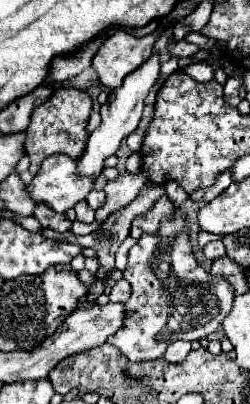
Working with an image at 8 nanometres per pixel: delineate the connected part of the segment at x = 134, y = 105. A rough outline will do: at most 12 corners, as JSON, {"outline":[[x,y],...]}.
{"outline":[[154,53],[110,91],[102,123],[78,159],[80,177],[98,179],[104,161],[136,131],[158,79]]}

